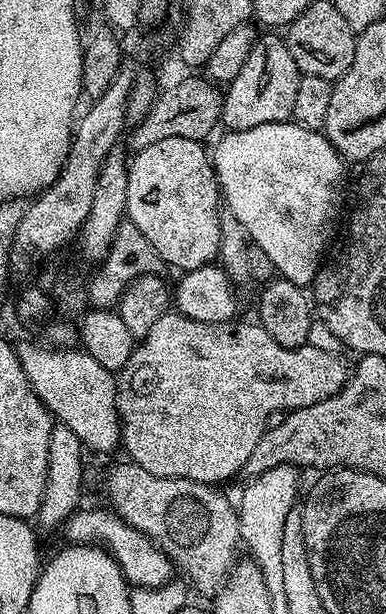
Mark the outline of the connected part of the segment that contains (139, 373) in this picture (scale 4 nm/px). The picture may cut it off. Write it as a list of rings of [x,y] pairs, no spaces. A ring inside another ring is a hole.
[[[169,311],[154,323],[150,335],[135,346],[124,369],[118,373],[117,407],[123,425],[122,449],[150,475],[190,479],[219,486],[243,470],[254,447],[269,428],[271,413],[310,407],[332,397],[348,381],[350,365],[336,353],[309,343],[297,349],[274,343],[258,323],[239,325],[239,320],[199,321],[179,311]]]

